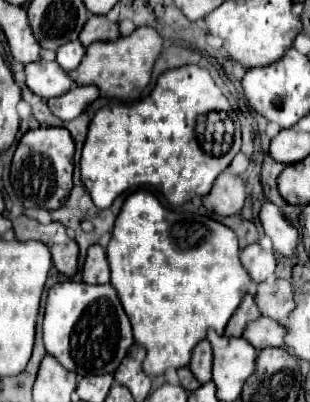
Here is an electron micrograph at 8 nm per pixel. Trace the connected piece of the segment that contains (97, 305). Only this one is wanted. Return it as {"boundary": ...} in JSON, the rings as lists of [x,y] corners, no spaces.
{"boundary":[[[72,280],[54,284],[48,290],[42,328],[48,354],[78,376],[114,374],[128,348],[134,344],[128,316],[110,284],[92,286]]]}

